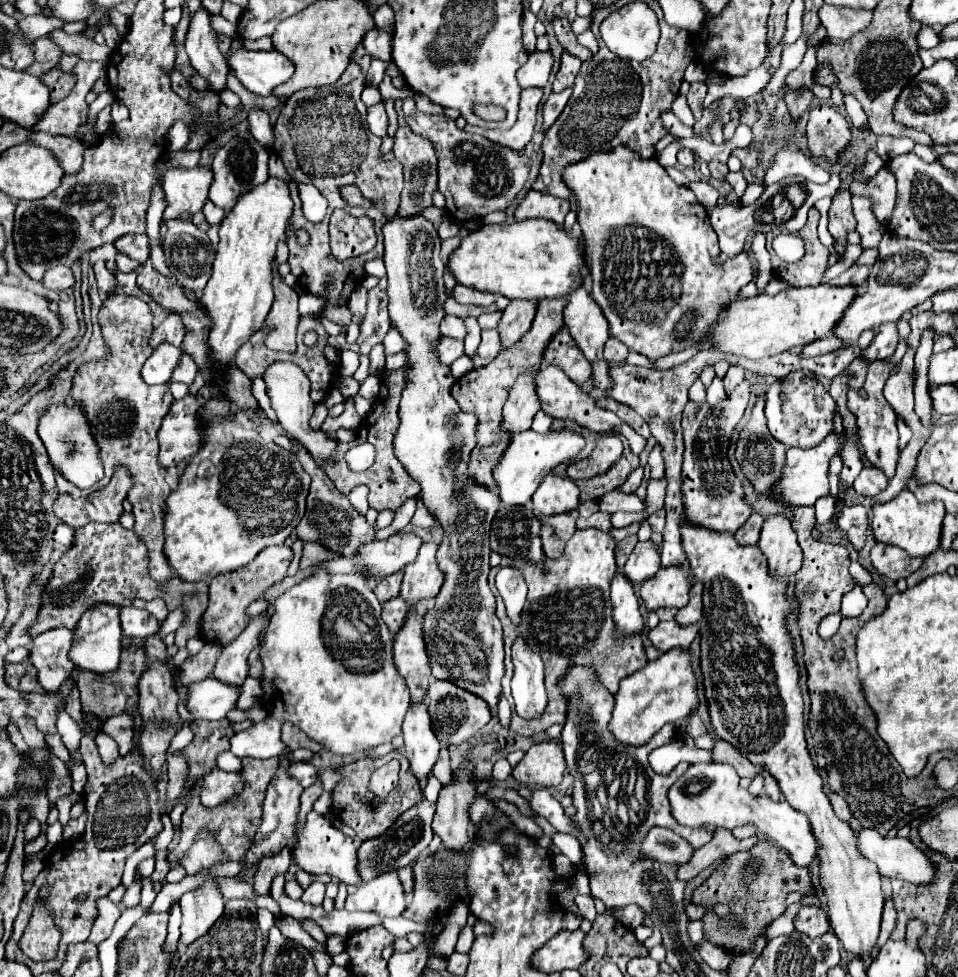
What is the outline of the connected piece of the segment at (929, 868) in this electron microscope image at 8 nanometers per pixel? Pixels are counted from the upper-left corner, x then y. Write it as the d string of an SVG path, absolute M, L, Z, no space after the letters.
M861 829L855 837L859 853L877 863L883 877L909 883L929 883L933 879L933 865L909 839L881 837L875 829Z

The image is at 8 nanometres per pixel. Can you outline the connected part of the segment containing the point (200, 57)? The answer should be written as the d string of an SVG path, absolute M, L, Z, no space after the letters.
M209 13L193 15L187 35L187 55L191 67L209 81L213 93L221 93L227 87L229 67L225 67L225 57L217 47L215 31L209 25Z

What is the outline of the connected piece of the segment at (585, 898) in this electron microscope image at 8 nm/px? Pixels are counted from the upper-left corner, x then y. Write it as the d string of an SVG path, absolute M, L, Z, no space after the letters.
M577 895L577 897L575 897L575 903L577 903L577 907L579 907L581 917L585 917L585 919L589 919L589 921L593 923L595 917L597 917L597 911L595 911L595 903L593 903L593 899L591 899L589 895Z

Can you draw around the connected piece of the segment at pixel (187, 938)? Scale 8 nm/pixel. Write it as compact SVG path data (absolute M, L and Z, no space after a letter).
M209 879L199 889L185 893L179 905L183 911L181 943L189 945L205 935L223 913L223 897L217 889L217 881Z

